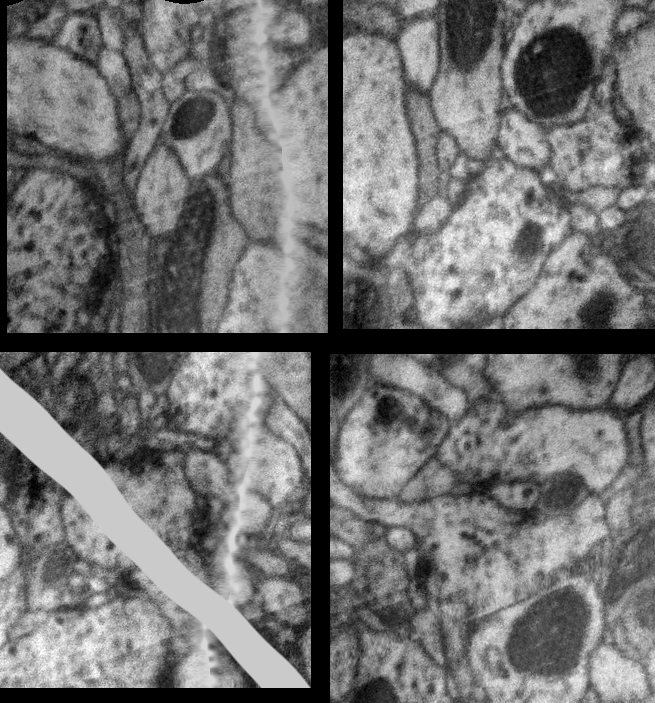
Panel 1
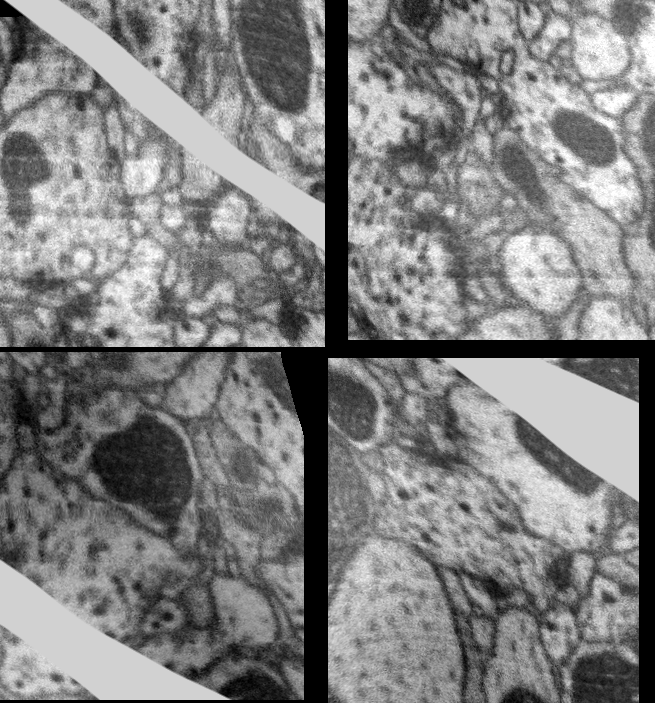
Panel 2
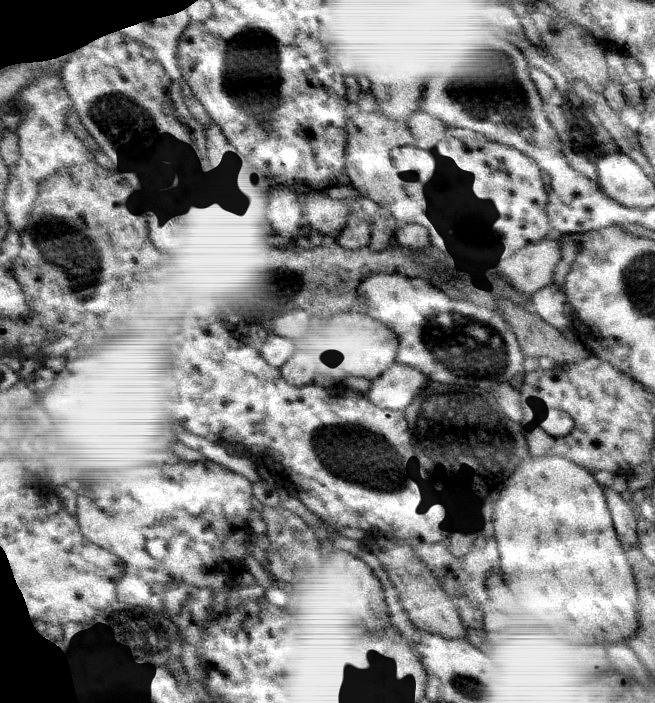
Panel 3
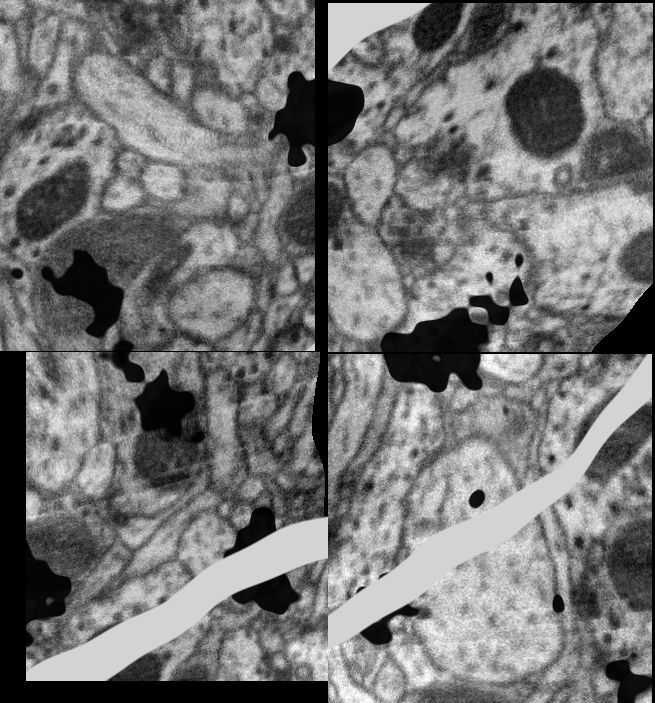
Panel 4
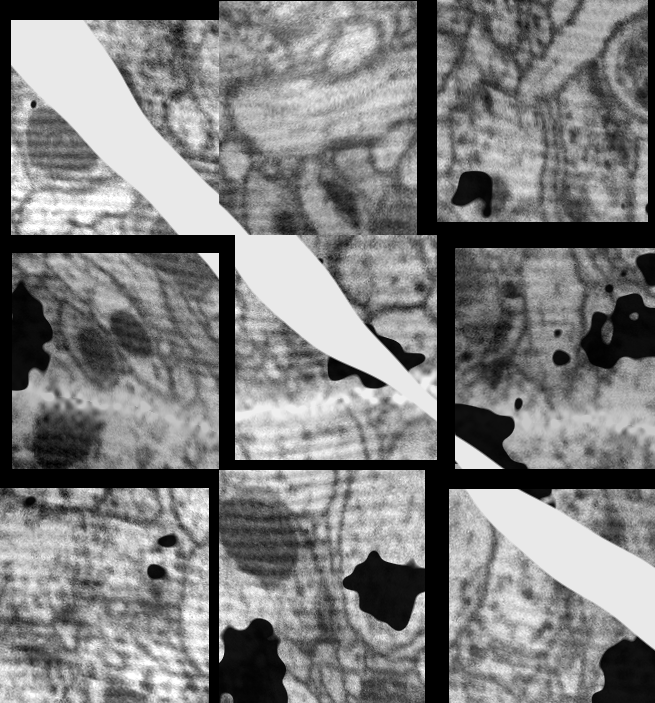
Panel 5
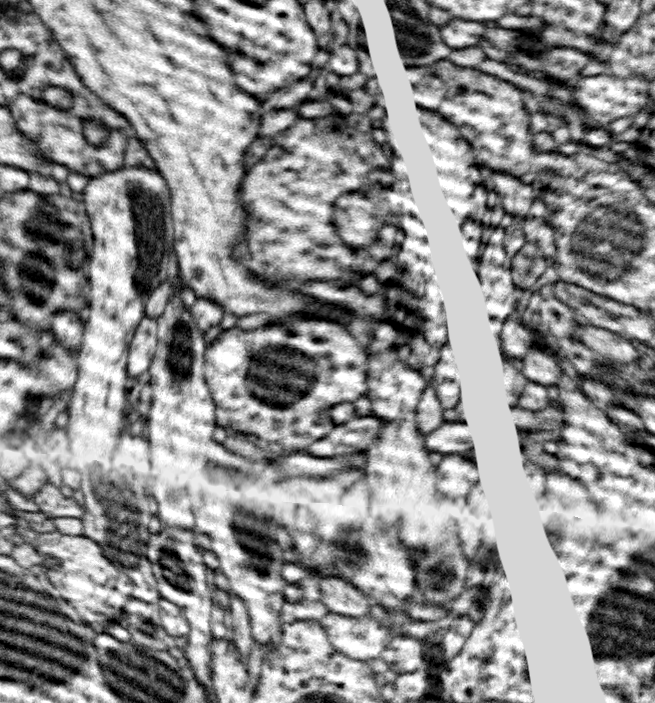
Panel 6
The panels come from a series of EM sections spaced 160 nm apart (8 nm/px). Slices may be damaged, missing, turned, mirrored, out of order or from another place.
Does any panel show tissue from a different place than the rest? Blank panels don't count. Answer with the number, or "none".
6

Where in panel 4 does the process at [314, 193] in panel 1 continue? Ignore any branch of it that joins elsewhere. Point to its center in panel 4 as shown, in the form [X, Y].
[482, 564]

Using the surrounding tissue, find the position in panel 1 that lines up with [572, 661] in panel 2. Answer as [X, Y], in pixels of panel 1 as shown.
[532, 117]

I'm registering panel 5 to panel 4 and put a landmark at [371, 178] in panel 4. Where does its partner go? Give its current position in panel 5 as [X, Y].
[195, 506]

